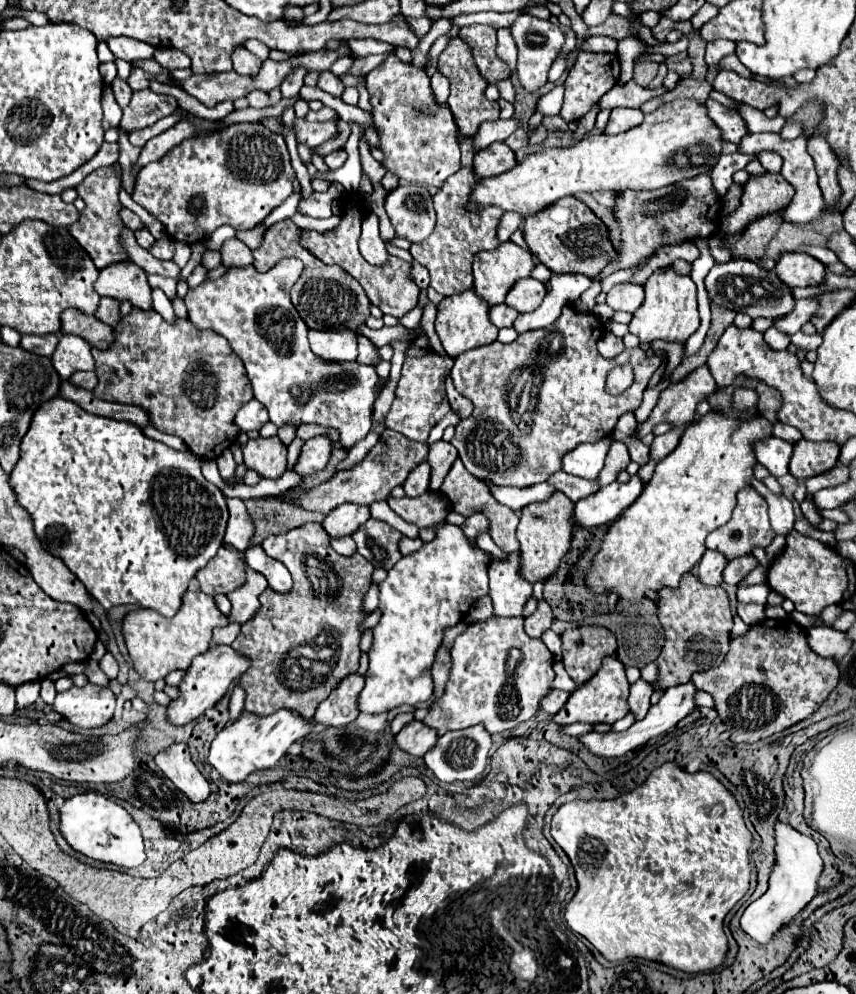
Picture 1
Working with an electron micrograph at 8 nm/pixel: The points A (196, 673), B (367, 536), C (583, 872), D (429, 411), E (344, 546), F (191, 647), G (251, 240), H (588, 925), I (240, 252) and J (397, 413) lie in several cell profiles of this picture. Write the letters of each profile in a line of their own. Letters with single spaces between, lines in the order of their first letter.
A
B
C H
D J
E
F
G
I

